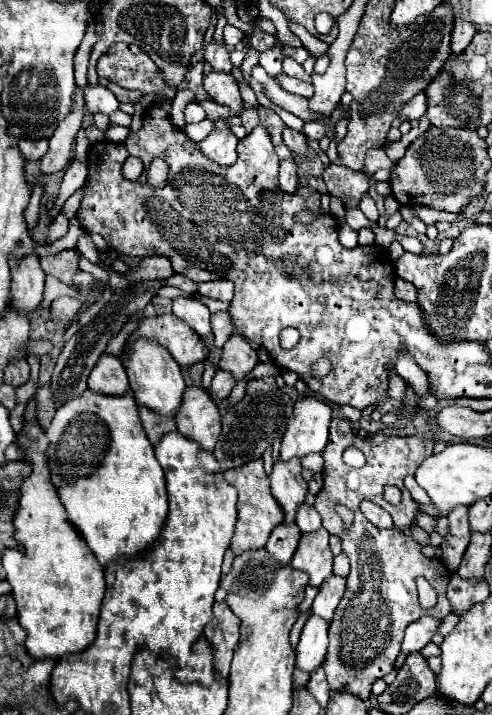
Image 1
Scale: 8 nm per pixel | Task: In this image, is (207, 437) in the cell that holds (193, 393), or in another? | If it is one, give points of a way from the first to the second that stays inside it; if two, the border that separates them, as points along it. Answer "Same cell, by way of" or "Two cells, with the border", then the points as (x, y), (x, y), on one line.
Same cell, by way of (201, 400), (196, 415)

